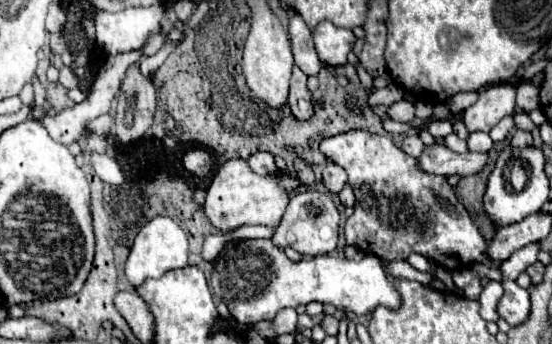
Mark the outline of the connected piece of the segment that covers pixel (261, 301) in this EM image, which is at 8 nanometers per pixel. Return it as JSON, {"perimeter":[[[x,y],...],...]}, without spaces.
{"perimeter":[[[243,239],[237,247],[233,247],[213,271],[213,289],[217,293],[219,287],[221,299],[229,307],[231,315],[245,325],[263,319],[273,321],[277,311],[283,307],[297,307],[299,303],[307,305],[311,301],[331,303],[337,309],[345,309],[355,315],[367,315],[375,311],[377,305],[399,309],[403,303],[403,297],[389,283],[379,257],[375,255],[365,255],[361,261],[317,255],[303,259],[301,263],[293,263],[271,243],[271,239]]]}

